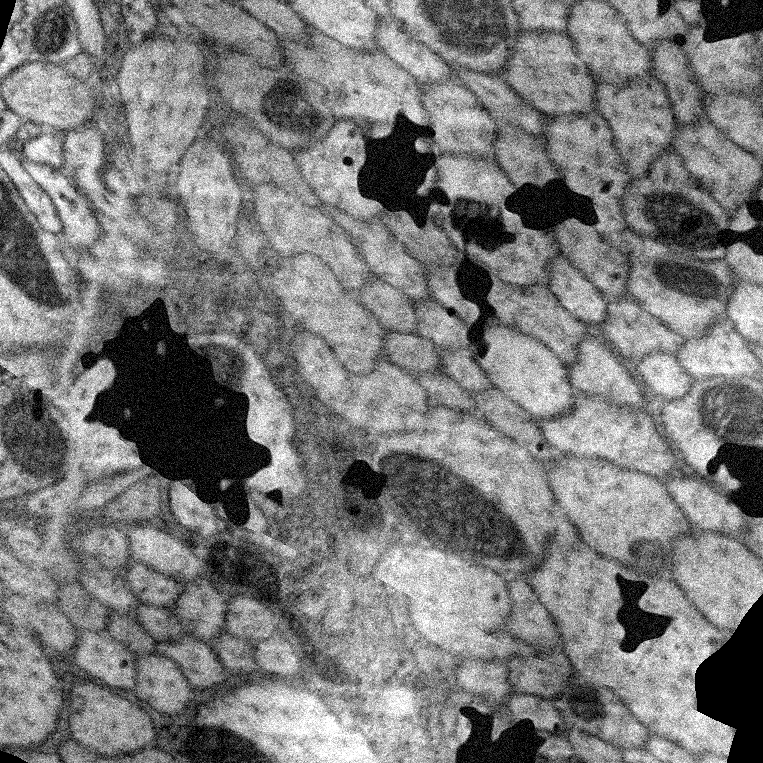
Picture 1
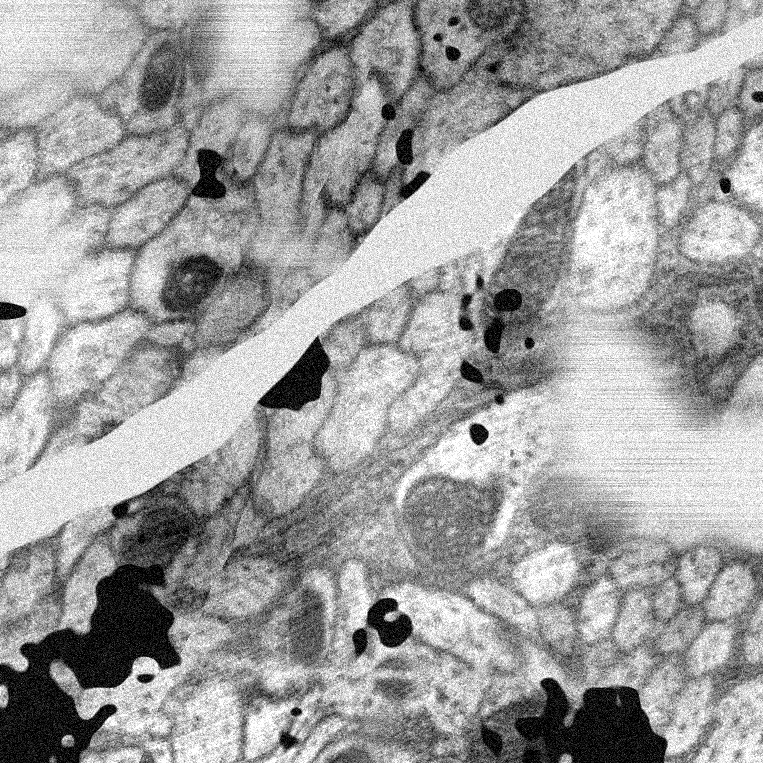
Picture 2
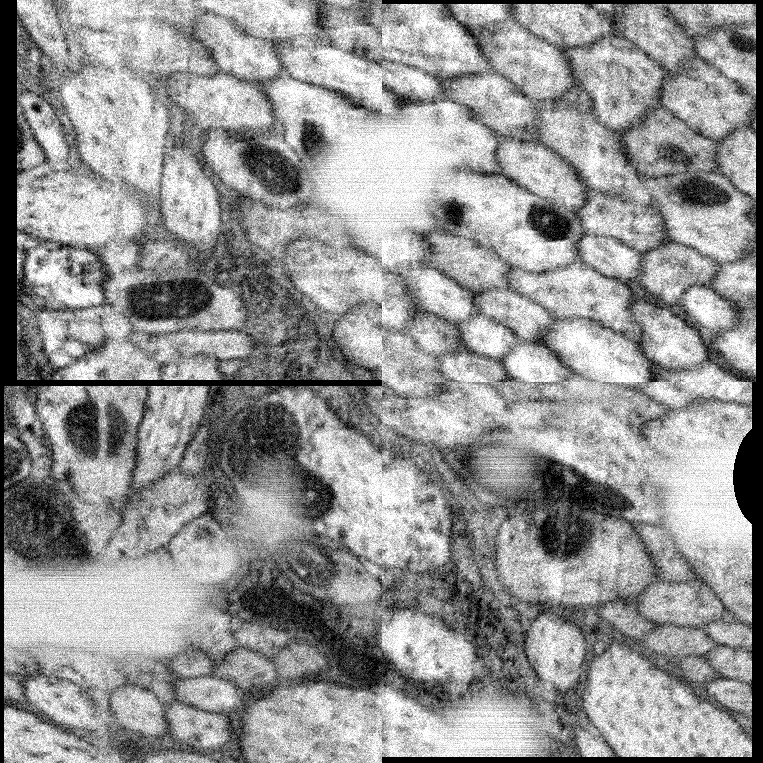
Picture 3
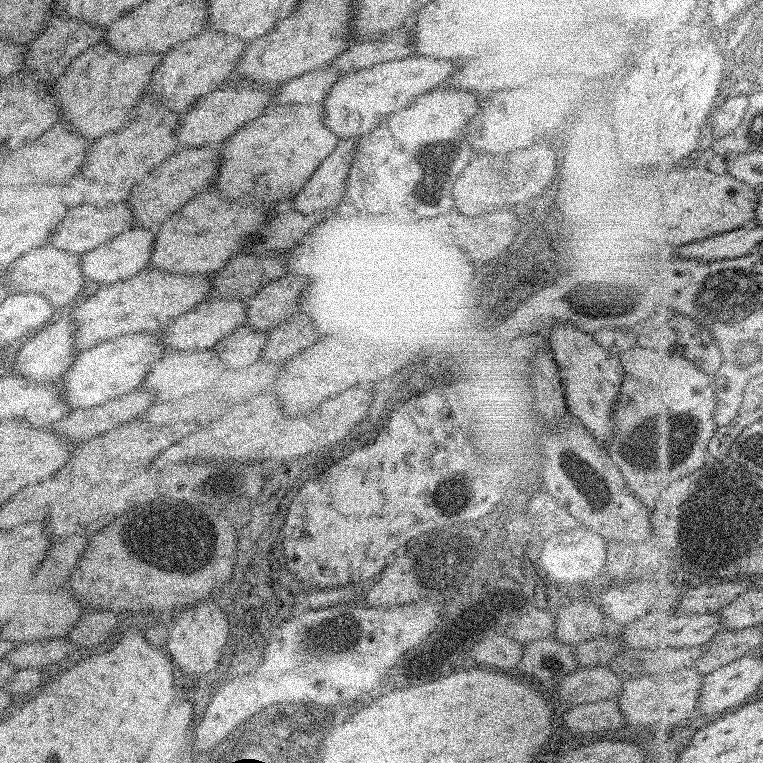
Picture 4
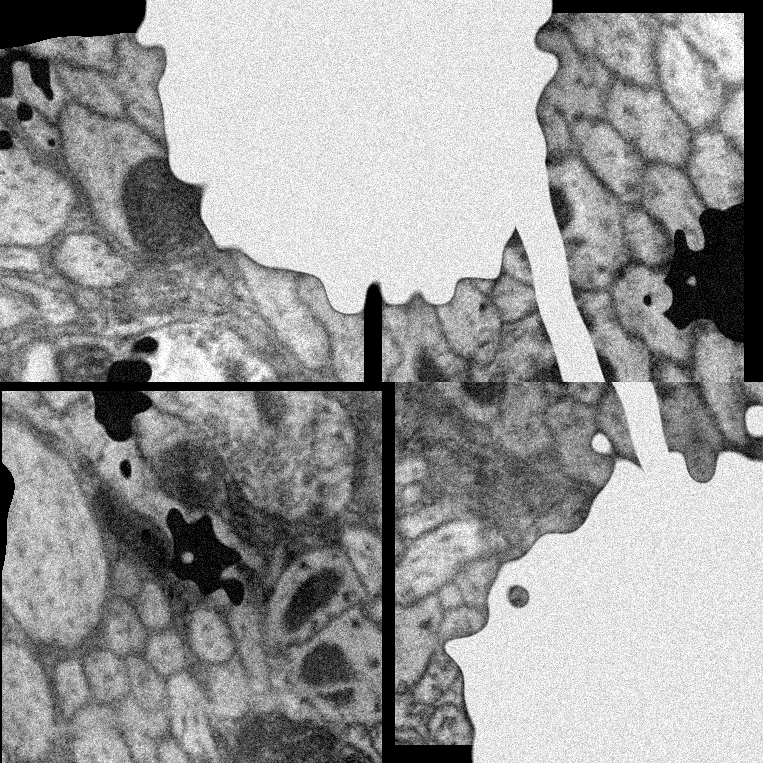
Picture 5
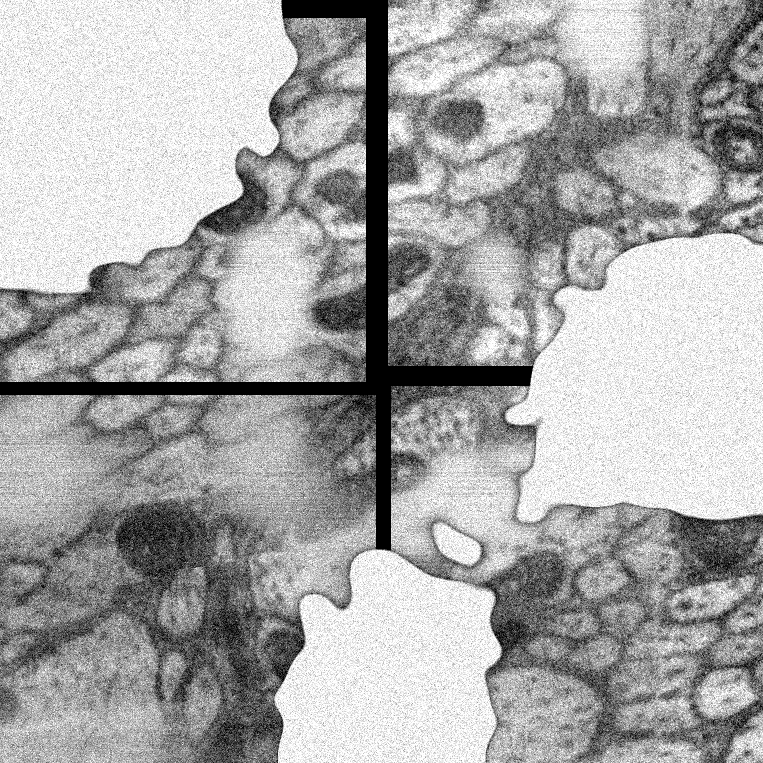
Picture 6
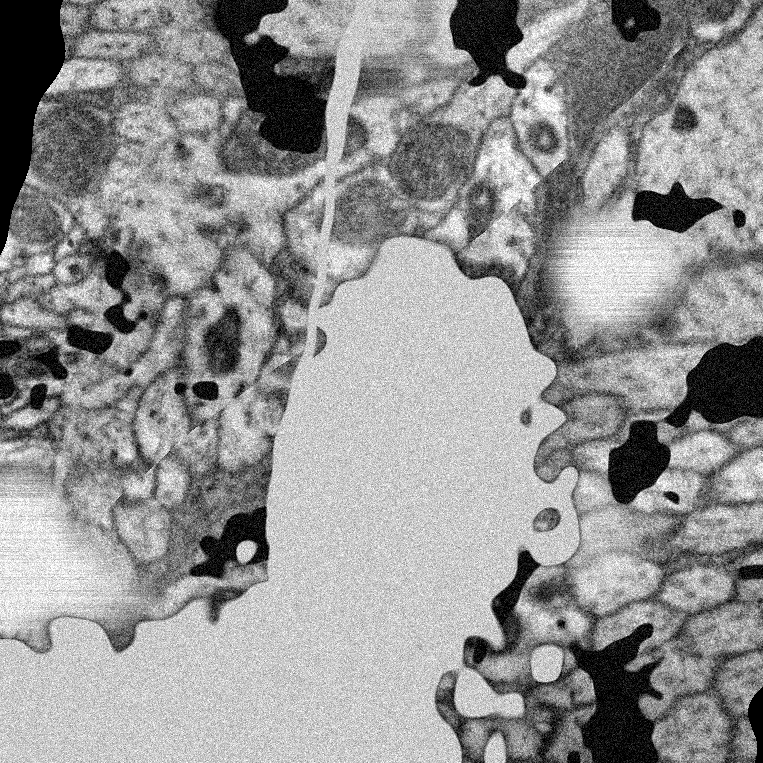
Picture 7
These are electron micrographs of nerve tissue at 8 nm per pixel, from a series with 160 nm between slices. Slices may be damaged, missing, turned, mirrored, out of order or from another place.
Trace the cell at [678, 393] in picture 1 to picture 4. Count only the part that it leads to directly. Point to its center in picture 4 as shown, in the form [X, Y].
[16, 314]

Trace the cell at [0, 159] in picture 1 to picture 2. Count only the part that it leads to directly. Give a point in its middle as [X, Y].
[328, 728]

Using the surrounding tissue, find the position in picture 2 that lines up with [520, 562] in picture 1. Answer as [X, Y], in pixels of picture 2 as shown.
[566, 201]

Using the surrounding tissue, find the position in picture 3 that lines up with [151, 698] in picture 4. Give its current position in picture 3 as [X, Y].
[600, 691]

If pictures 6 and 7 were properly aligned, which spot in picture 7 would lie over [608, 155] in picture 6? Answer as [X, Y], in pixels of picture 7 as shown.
[98, 541]

